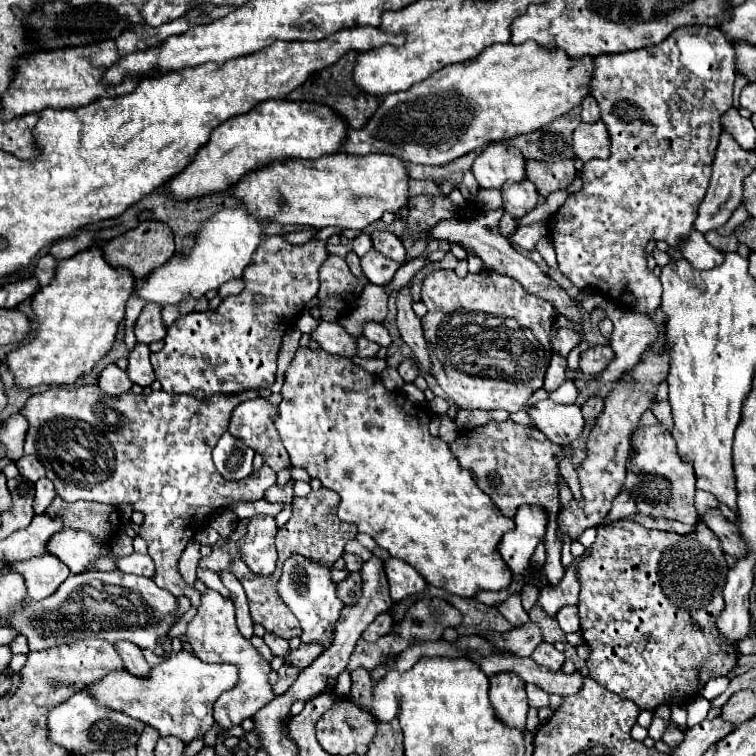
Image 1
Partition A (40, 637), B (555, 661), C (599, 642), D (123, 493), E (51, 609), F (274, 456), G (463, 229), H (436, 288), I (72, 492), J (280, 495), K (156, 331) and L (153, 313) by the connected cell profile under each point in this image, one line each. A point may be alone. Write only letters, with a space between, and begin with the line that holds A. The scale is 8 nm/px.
A E
B
C
D I
F
G
H
J
K L

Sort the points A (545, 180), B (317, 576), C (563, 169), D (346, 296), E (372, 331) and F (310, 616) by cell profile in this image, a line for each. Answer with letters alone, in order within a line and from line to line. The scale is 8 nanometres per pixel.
A C
B F
D
E

